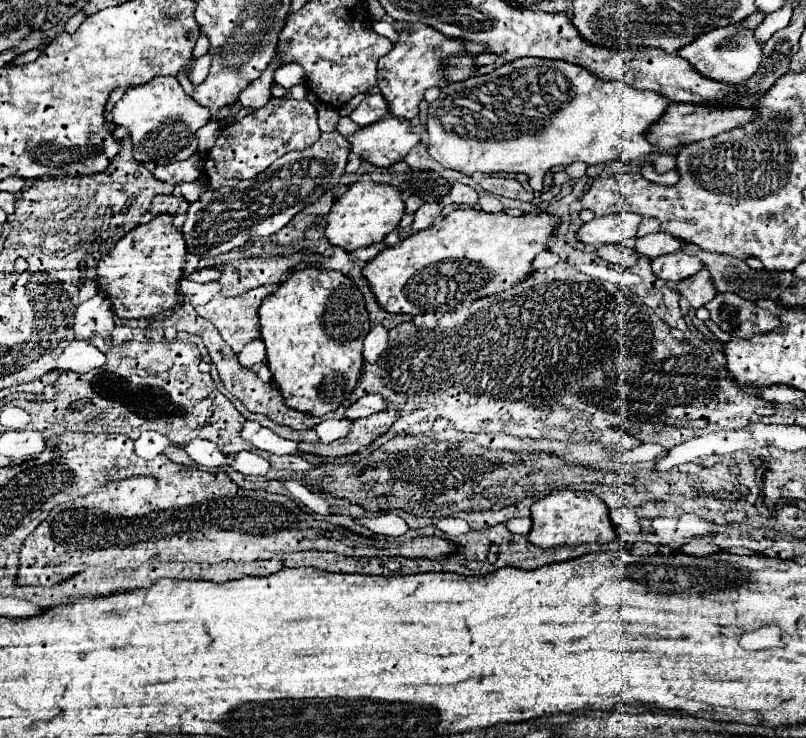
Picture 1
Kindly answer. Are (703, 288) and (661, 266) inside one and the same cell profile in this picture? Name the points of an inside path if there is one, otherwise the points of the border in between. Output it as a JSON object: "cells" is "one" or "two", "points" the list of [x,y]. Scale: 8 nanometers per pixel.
{"cells":"two","points":[[678,283],[680,281],[685,280],[685,278],[690,278],[691,276],[698,274],[703,269],[704,265]]}

